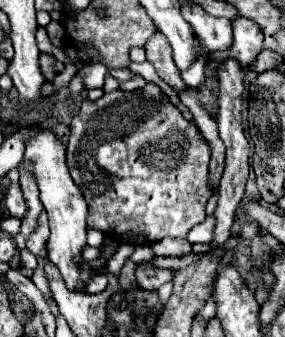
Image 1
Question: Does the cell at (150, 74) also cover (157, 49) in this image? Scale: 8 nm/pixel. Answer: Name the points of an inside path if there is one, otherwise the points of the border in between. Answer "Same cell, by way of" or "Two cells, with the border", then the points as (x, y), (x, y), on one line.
Two cells, with the border (146, 60), (154, 65), (158, 76), (168, 86), (174, 88), (179, 95)

